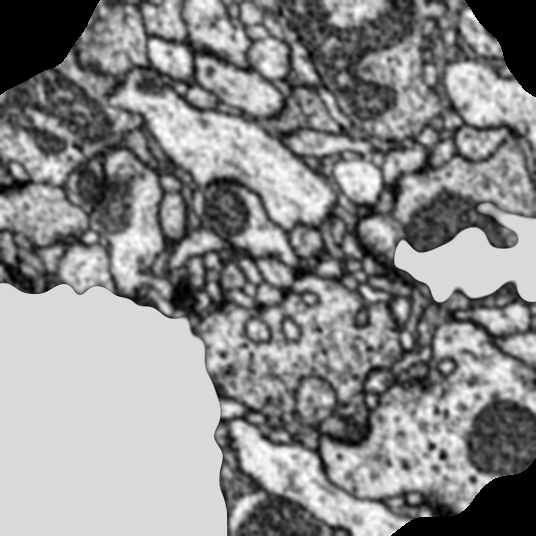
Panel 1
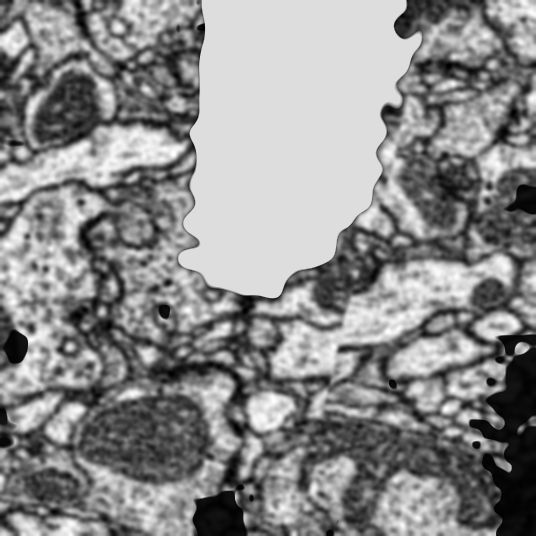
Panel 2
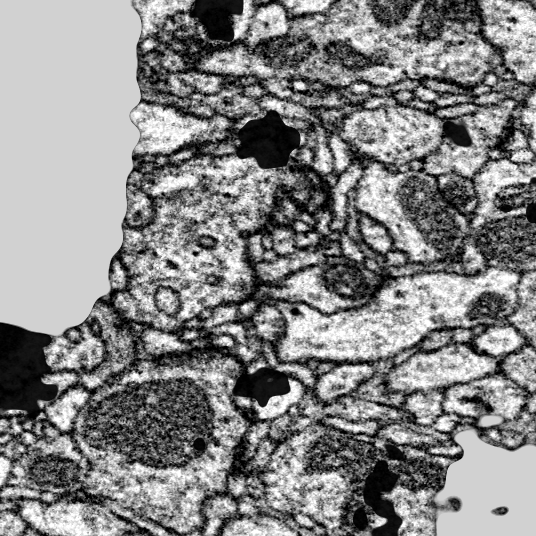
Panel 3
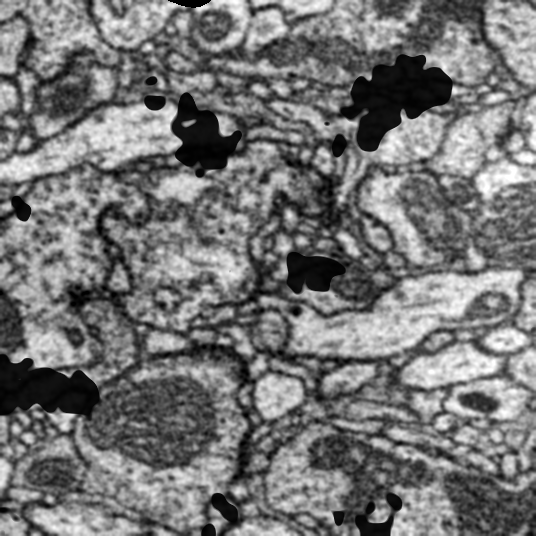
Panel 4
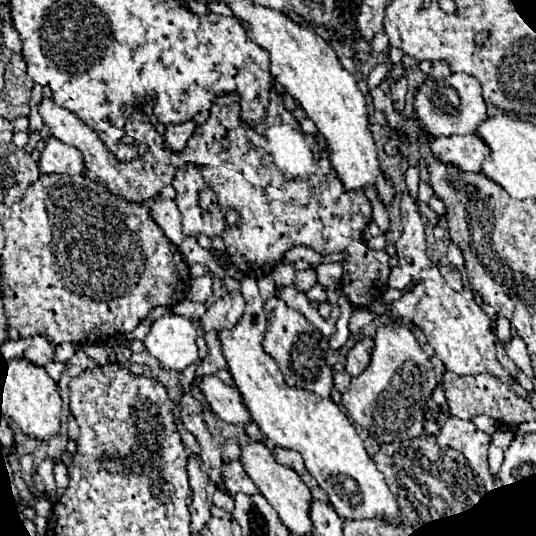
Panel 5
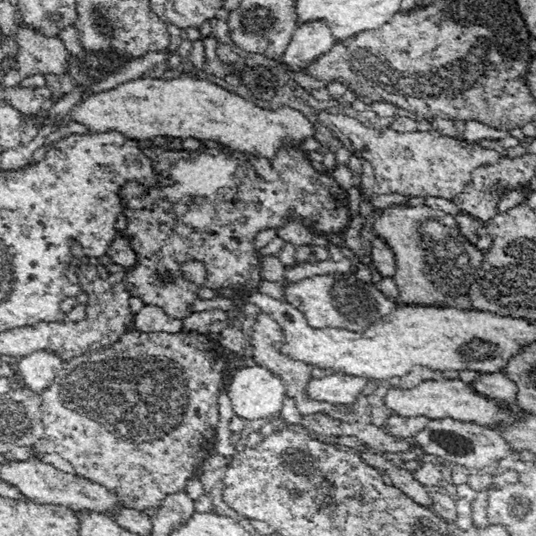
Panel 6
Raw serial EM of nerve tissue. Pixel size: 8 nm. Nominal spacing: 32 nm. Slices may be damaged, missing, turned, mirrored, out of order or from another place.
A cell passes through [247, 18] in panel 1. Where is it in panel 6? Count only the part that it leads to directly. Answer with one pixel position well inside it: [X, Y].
[430, 475]

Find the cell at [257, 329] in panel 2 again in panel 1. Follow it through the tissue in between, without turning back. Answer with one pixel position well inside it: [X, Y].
[307, 242]

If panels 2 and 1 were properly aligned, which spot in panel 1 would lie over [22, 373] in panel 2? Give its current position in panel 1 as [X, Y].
[501, 382]

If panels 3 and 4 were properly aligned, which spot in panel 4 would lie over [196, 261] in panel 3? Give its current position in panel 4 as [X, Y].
[196, 261]

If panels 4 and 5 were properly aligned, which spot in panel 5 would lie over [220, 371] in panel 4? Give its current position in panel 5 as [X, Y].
[166, 279]

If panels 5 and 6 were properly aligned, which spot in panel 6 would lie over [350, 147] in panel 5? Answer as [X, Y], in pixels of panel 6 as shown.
[237, 124]

